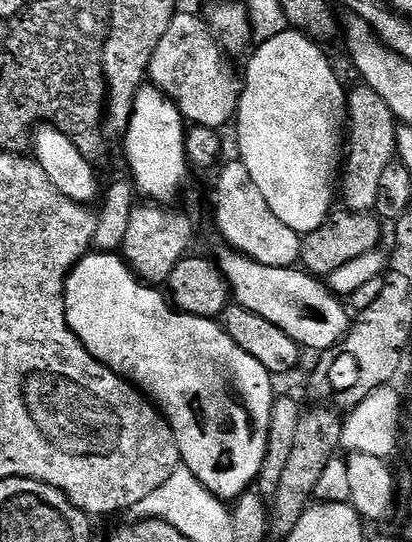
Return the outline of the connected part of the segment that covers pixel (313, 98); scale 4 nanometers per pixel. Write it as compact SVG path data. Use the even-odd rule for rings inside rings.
M286 31L275 35L275 39L267 39L260 42L252 50L253 58L249 61L245 73L243 69L243 88L241 91L241 102L237 105L237 115L235 118L235 126L237 125L237 149L239 152L239 160L247 167L247 172L251 175L251 179L255 179L255 184L259 186L259 191L263 191L263 199L267 199L267 204L271 206L271 211L275 211L275 215L279 215L279 219L283 219L283 223L287 223L287 227L291 227L299 234L307 234L319 228L324 221L329 218L329 214L334 212L333 197L335 201L335 190L339 185L339 174L343 169L343 138L347 133L347 89L341 86L341 81L337 78L337 73L333 70L331 62L325 58L325 53L320 44L312 41L303 33L296 31Z

